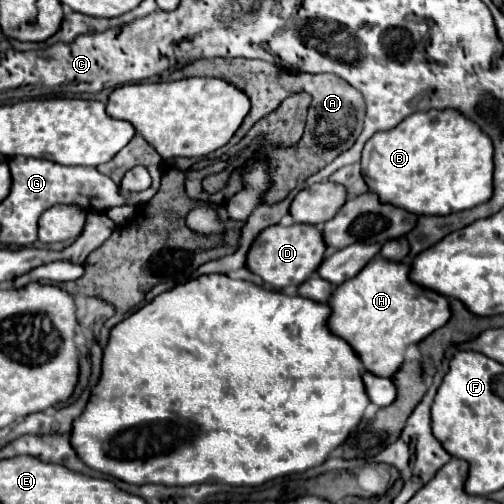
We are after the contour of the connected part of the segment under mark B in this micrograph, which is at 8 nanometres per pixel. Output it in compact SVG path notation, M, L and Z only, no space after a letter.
M428 110L414 112L404 118L396 128L376 132L364 146L362 172L368 190L374 192L382 204L404 208L416 216L446 216L462 210L470 210L490 200L492 196L492 142L488 136L468 118L456 110Z

